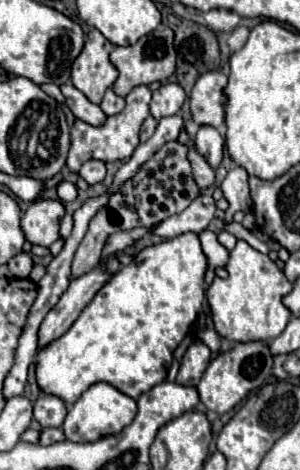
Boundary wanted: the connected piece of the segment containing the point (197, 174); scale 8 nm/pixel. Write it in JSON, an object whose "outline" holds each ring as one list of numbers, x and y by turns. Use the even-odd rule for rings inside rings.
{"outline":[[182,130,182,134,178,136,178,142,188,146,188,156,190,156,190,166,192,166,192,176,194,176,196,184,198,184,202,190,214,186,214,170,212,170,210,164,206,164,206,160,196,152,194,142,190,140,190,136,188,136,186,130]]}

